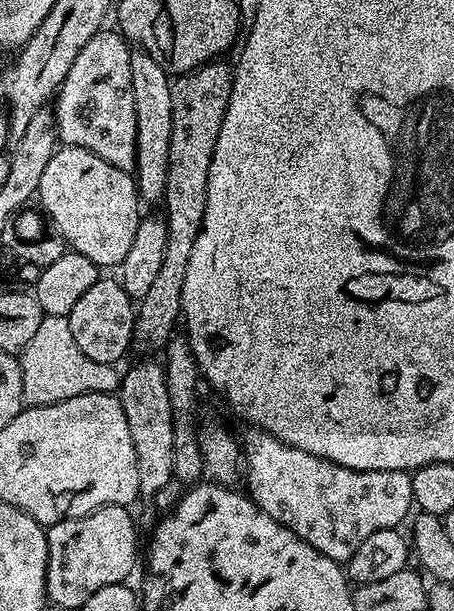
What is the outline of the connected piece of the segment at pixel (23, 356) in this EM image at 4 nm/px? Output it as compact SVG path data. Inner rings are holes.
M42 316L31 343L19 354L23 377L23 398L29 405L50 405L84 393L116 394L120 388L120 372L111 365L95 363L79 351L75 335L71 335L68 317Z

